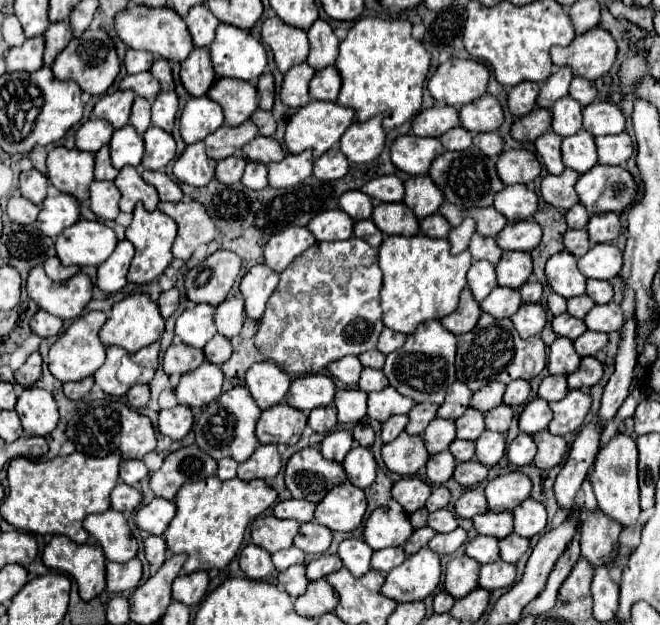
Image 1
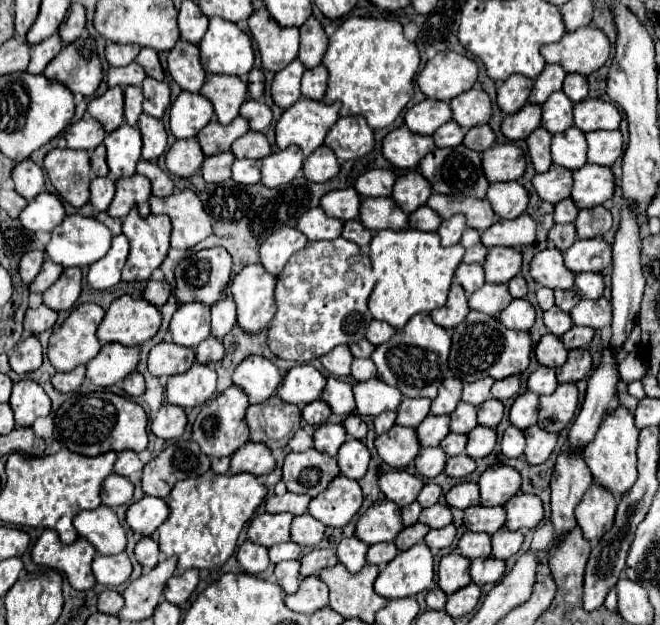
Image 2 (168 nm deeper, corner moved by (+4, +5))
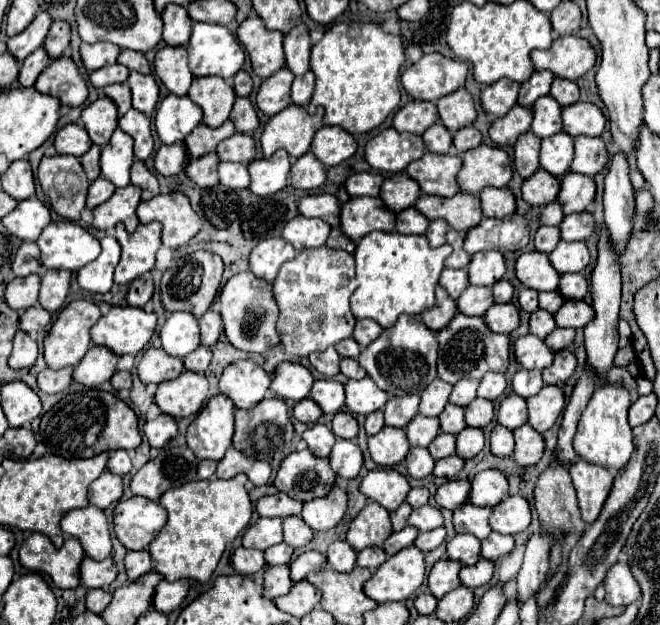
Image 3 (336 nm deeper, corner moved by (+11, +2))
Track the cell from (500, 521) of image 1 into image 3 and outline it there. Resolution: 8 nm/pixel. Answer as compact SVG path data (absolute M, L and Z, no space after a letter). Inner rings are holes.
M464 502L460 508L454 510L454 528L460 534L472 534L478 540L484 540L492 530L488 524L492 508L476 508L470 502Z

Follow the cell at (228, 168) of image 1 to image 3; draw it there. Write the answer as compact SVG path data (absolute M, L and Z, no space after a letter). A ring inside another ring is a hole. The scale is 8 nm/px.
M210 152L208 156L200 156L196 160L190 160L188 166L184 168L184 172L200 188L212 188L218 184L216 166L218 166L218 156L216 156L216 152Z

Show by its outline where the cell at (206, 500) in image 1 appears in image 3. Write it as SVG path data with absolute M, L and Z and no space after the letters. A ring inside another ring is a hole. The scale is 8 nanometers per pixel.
M238 474L228 480L196 480L164 492L158 502L166 508L168 522L148 548L154 570L166 580L192 578L196 582L208 582L226 546L250 524L252 502L246 484L248 478Z

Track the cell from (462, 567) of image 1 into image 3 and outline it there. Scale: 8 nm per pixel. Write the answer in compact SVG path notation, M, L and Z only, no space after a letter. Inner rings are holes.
M440 558L434 564L434 568L430 570L430 576L428 576L428 588L438 600L444 594L448 594L450 590L460 586L460 580L458 580L460 568L462 568L462 564L456 560L450 560L450 558Z

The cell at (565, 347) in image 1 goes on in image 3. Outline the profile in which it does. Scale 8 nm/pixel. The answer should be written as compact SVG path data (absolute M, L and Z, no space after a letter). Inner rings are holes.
M526 334L514 342L514 356L516 362L526 370L544 370L554 360L554 352L544 344L544 340L532 334Z

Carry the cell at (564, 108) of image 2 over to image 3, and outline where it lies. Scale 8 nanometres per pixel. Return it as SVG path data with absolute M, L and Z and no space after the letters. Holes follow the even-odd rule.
M540 96L536 104L530 106L534 120L532 120L532 132L538 138L554 136L562 130L562 116L560 116L560 104L552 96Z

